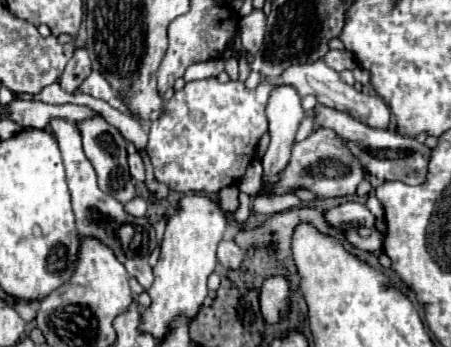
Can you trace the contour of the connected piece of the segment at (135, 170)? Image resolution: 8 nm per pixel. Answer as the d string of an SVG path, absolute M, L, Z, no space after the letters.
M138 152L128 156L128 164L130 164L130 176L136 182L144 182L144 162L142 162L142 158L140 158Z

